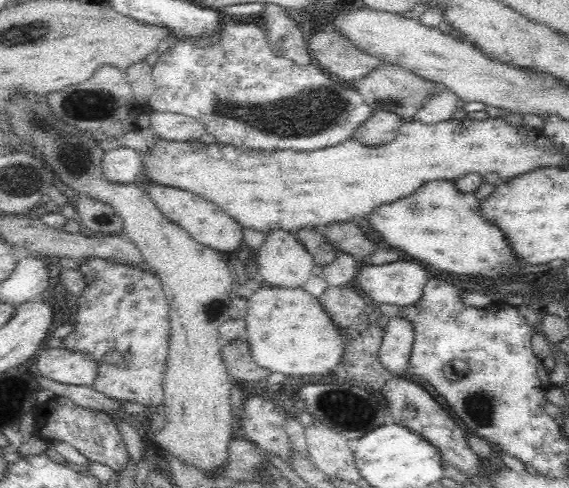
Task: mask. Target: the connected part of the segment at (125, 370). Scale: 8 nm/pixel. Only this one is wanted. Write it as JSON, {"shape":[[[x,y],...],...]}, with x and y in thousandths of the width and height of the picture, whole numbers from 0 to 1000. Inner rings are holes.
{"shape":[[[169,525],[153,535],[142,531],[135,555],[146,564],[151,592],[142,598],[139,637],[132,650],[132,674],[111,695],[111,713],[156,727],[170,744],[170,768],[160,781],[162,797],[188,809],[206,824],[232,824],[253,834],[276,834],[286,826],[288,764],[293,756],[295,719],[299,713],[299,631],[290,615],[283,576],[269,557],[236,551],[223,543],[206,543],[188,527]],[[225,584],[234,584],[234,596],[220,596]],[[207,715],[220,738],[211,746],[186,746],[181,732],[188,719]]]}

